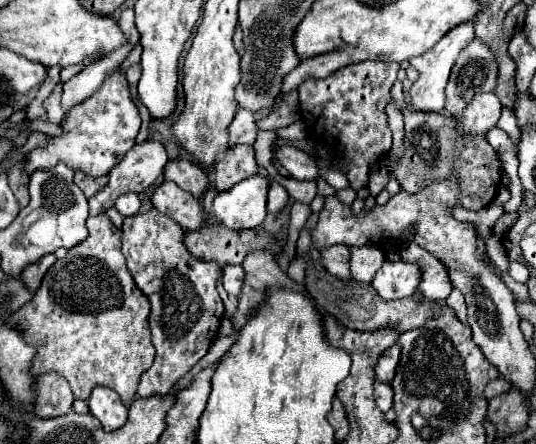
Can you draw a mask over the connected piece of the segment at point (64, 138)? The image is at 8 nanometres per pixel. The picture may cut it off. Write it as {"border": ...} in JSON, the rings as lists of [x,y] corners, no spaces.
{"border":[[[116,70],[112,76],[106,78],[102,88],[88,98],[86,102],[74,106],[68,114],[68,118],[62,122],[62,136],[52,138],[52,142],[46,148],[36,148],[26,158],[26,172],[32,174],[36,170],[44,170],[50,166],[56,166],[60,160],[66,162],[72,170],[84,170],[86,174],[102,176],[116,166],[124,154],[134,146],[138,130],[140,130],[140,114],[136,104],[130,98],[126,76]]]}

